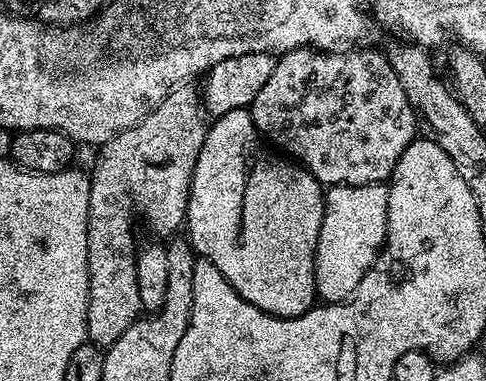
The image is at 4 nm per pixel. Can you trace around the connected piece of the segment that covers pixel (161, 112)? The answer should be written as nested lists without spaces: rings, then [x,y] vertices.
[[[182,85],[172,89],[136,127],[98,144],[95,164],[89,167],[87,338],[100,349],[112,347],[143,311],[137,297],[135,218],[140,215],[149,230],[166,237],[184,226],[193,169],[208,126],[200,92]]]

